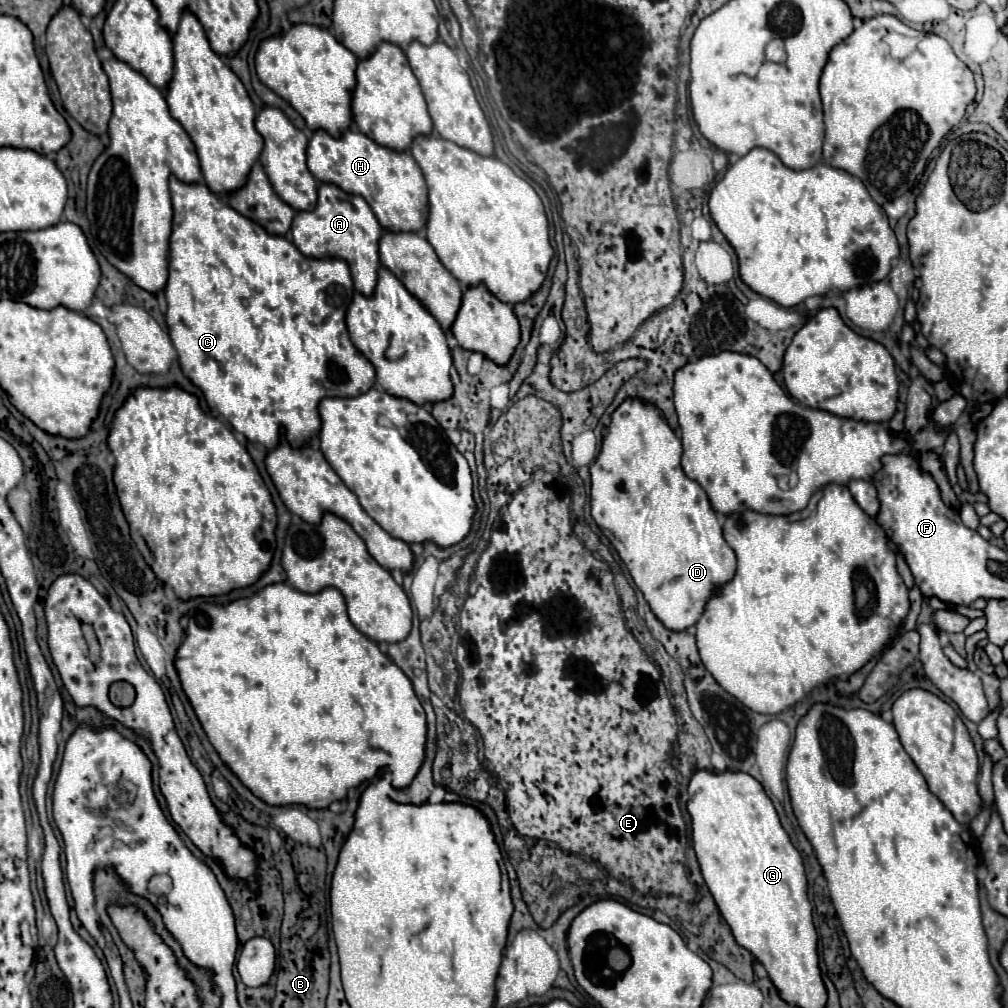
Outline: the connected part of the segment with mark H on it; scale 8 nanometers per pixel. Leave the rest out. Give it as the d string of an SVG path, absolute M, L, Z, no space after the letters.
M348 129L340 139L316 131L308 143L308 167L320 183L332 183L344 193L364 197L386 231L416 233L426 227L428 191L424 175L408 151L382 147L356 129Z

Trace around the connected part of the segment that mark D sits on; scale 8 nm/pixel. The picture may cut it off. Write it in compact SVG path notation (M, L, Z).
M626 399L614 411L608 435L602 439L600 455L590 467L590 503L594 521L626 563L652 613L656 613L668 629L676 629L676 633L696 625L714 589L728 583L736 573L736 555L722 537L720 519L712 511L704 489L700 489L696 481L690 481L682 471L680 455L682 443L660 409L638 399Z

